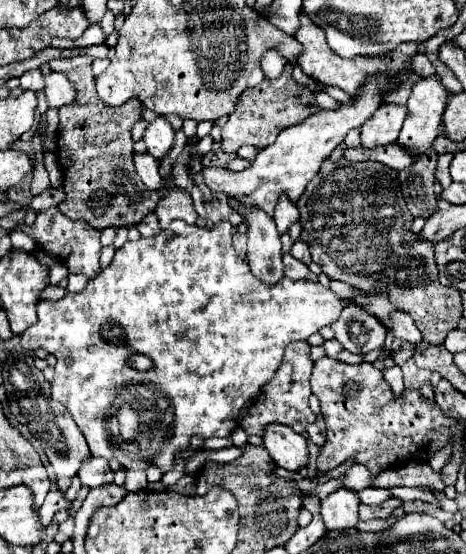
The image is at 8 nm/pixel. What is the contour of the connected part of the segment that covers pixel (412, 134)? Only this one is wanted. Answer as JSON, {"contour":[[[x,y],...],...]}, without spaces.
{"contour":[[[437,75],[425,77],[413,87],[407,101],[409,113],[399,133],[397,143],[417,161],[439,135],[441,113],[447,105],[447,91]]]}

